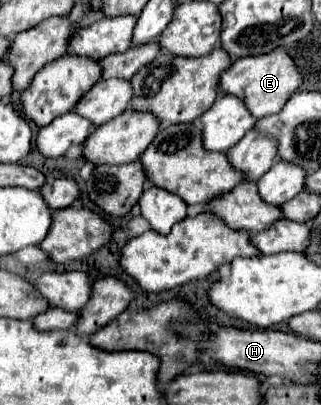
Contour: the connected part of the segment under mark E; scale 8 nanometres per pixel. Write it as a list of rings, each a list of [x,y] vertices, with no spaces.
[[[279,48],[279,50],[273,50],[269,54],[245,56],[245,58],[235,60],[227,70],[221,72],[219,94],[231,94],[231,96],[245,100],[247,110],[255,118],[263,118],[263,116],[271,116],[271,114],[281,112],[281,108],[285,106],[289,96],[299,88],[299,84],[301,84],[299,70],[295,68],[295,64],[287,56],[287,52],[283,48]]]

